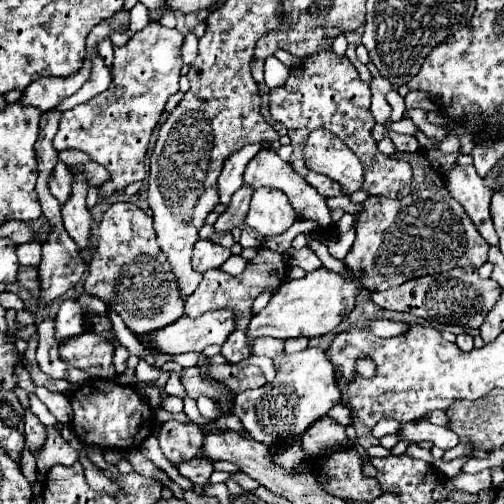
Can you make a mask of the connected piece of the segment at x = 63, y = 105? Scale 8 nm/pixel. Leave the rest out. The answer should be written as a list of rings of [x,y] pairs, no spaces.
[[[95,55],[95,63],[93,63],[93,69],[91,69],[91,77],[89,81],[71,97],[67,97],[65,101],[61,101],[53,111],[67,111],[67,109],[73,109],[75,105],[87,101],[89,97],[95,97],[99,93],[103,93],[111,83],[111,71],[105,67],[103,59],[99,55]]]

